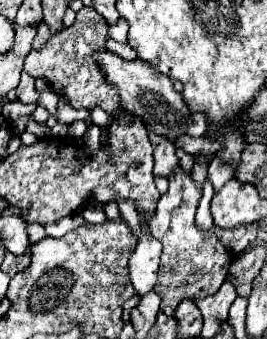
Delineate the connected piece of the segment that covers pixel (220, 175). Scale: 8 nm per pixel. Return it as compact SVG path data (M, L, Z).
M213 158L209 162L209 176L207 176L213 184L213 190L221 190L221 186L233 178L233 170L231 166L227 166L223 160L219 158Z

